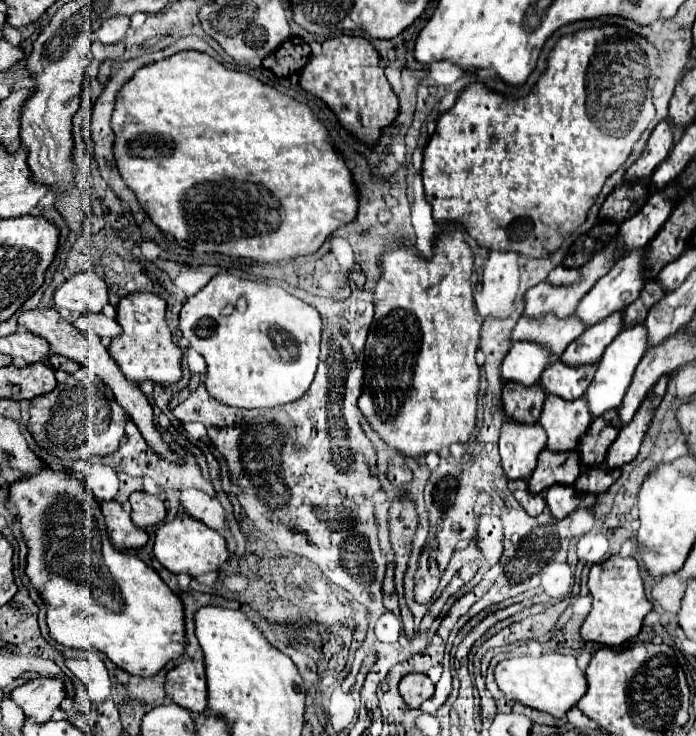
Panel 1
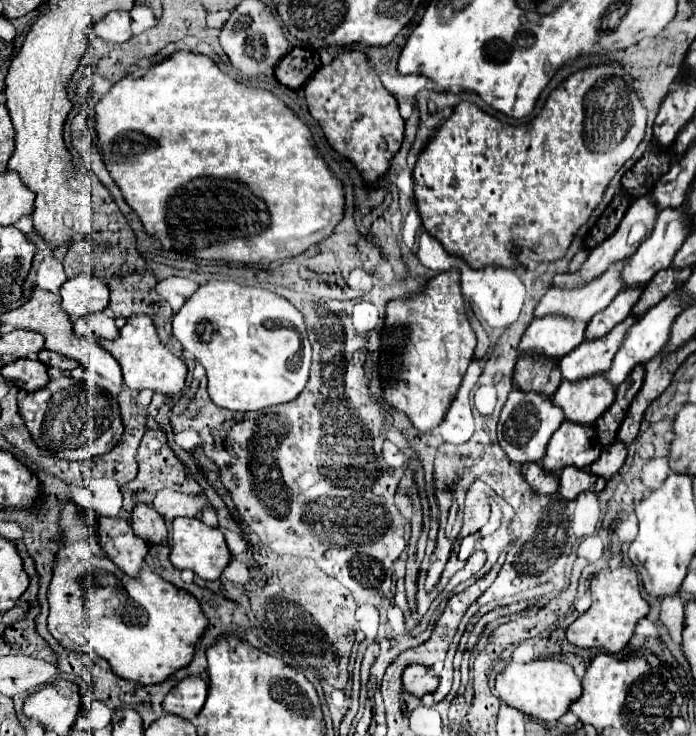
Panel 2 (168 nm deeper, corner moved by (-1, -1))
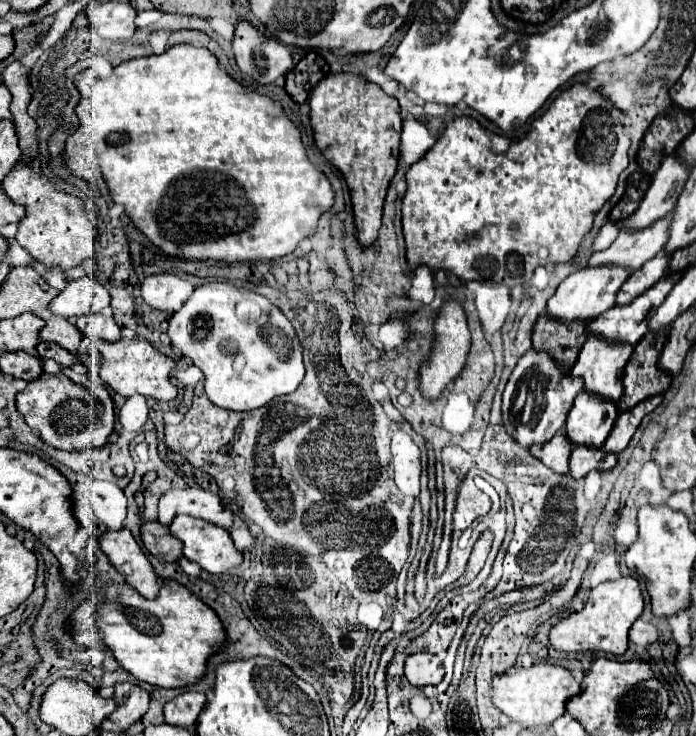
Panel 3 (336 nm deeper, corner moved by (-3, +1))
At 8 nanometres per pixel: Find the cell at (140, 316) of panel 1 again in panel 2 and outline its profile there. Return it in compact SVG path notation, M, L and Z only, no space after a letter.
M134 314L126 320L126 324L120 330L120 336L116 340L102 340L100 342L120 364L124 384L132 390L150 388L160 394L178 394L184 390L184 372L186 362L182 358L176 358L158 338L154 320L146 314Z

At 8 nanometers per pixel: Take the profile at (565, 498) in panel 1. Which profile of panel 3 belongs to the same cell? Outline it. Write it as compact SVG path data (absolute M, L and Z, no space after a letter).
M576 446L570 456L570 474L574 478L586 476L590 470L610 470L616 464L616 454L606 452L602 448Z

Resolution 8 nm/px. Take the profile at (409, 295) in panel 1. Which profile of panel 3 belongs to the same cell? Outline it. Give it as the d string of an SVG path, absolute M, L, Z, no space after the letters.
M448 300L444 304L442 314L438 314L438 322L434 324L436 328L436 342L430 354L430 362L420 368L420 390L428 398L438 398L450 382L454 382L456 374L462 370L470 346L470 332L466 330L466 318L462 314L462 306L456 300Z

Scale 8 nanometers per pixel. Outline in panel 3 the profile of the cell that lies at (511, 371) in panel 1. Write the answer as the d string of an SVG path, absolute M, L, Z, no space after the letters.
M614 264L588 266L576 270L556 288L556 294L548 300L548 310L550 314L554 314L554 318L562 318L562 322L572 322L574 318L592 320L616 304L616 292L628 280L628 276L630 272L624 266L614 266Z

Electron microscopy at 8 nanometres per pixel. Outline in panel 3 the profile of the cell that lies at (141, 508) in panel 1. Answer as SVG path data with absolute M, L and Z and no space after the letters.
M146 522L142 526L142 542L160 562L178 562L182 558L182 544L160 522Z

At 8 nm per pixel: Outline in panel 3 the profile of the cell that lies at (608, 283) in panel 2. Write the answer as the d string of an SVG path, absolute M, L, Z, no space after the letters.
M672 214L662 220L646 226L646 230L626 230L622 232L616 242L602 250L594 252L590 258L590 266L598 264L620 264L628 266L630 272L638 270L646 260L650 260L654 254L658 254L664 248L664 242L668 238L668 228L672 224Z

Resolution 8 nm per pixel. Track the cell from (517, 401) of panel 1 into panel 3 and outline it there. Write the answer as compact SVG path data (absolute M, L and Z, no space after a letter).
M542 312L534 326L532 346L534 350L548 352L552 358L558 360L558 364L562 364L562 370L568 372L586 338L588 338L586 322L576 320L564 324L554 316L550 316L548 312Z

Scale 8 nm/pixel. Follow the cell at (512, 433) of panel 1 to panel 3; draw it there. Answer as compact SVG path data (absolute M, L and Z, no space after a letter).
M530 348L518 360L506 384L502 402L502 422L520 446L530 448L532 444L544 444L564 428L566 414L570 412L570 406L578 392L582 392L582 388L582 378L572 378L570 372L562 372L560 364L550 354Z

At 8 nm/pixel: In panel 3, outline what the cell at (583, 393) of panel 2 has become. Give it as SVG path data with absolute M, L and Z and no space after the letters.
M590 336L572 368L572 376L584 378L584 390L594 390L602 398L620 400L624 386L624 366L634 346L622 342L606 342L602 336Z

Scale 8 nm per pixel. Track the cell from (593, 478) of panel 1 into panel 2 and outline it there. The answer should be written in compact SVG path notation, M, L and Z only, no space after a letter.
M614 442L612 446L602 450L600 458L590 466L590 472L594 476L610 480L622 468L624 460L626 460L626 446L620 442Z

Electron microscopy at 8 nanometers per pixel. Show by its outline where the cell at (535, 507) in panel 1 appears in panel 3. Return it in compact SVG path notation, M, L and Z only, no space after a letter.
M560 430L558 434L554 434L554 438L550 438L550 442L544 444L534 444L530 448L530 452L542 460L546 466L550 466L552 470L564 474L568 472L568 458L572 452L572 444L566 436L566 430Z

